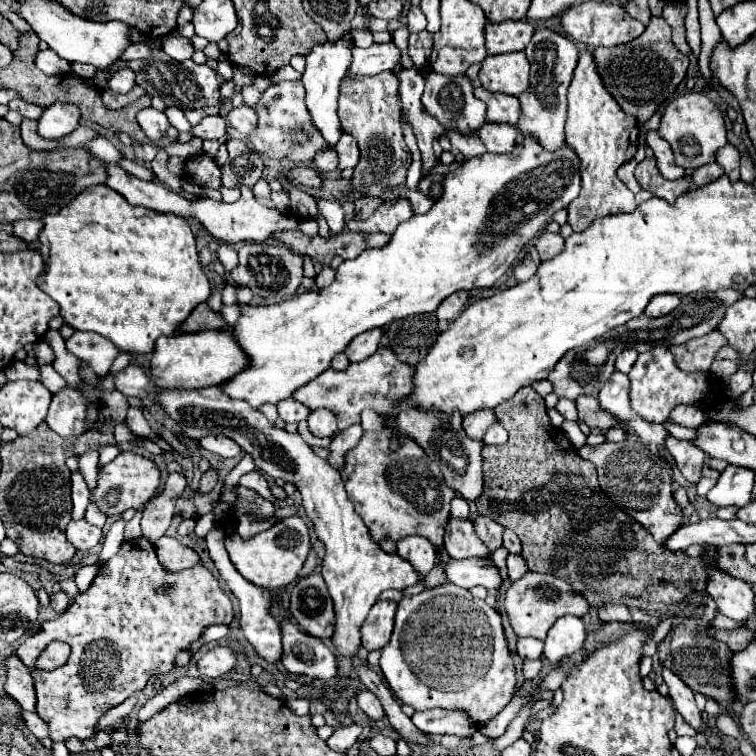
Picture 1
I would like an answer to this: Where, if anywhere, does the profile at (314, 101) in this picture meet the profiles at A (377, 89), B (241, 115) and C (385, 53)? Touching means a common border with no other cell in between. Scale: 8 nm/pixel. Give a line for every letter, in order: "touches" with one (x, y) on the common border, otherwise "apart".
A: touches (337, 106)
B: apart
C: touches (350, 63)

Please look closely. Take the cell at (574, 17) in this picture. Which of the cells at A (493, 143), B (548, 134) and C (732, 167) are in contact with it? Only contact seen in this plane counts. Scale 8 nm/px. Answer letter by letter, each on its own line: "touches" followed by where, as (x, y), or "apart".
A: apart
B: touches (567, 36)
C: apart

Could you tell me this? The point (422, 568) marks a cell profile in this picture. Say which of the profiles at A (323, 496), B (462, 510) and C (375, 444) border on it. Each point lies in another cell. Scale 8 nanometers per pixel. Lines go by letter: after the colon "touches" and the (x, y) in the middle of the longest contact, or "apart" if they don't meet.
A: touches (410, 564)
B: apart
C: touches (419, 535)

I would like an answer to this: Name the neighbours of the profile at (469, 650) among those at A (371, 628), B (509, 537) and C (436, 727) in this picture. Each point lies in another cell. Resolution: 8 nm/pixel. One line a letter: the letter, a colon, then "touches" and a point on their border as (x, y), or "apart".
A: touches (393, 627)
B: apart
C: touches (450, 709)

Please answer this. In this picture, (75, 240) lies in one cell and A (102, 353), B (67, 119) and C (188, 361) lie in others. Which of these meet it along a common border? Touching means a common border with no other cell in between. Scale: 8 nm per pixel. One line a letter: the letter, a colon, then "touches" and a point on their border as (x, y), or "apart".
A: touches (102, 336)
B: apart
C: touches (161, 336)

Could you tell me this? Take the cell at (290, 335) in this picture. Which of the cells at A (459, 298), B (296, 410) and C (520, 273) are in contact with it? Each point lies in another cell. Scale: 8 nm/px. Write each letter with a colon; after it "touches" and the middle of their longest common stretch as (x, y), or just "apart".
A: touches (451, 294)
B: touches (283, 400)
C: touches (518, 258)

